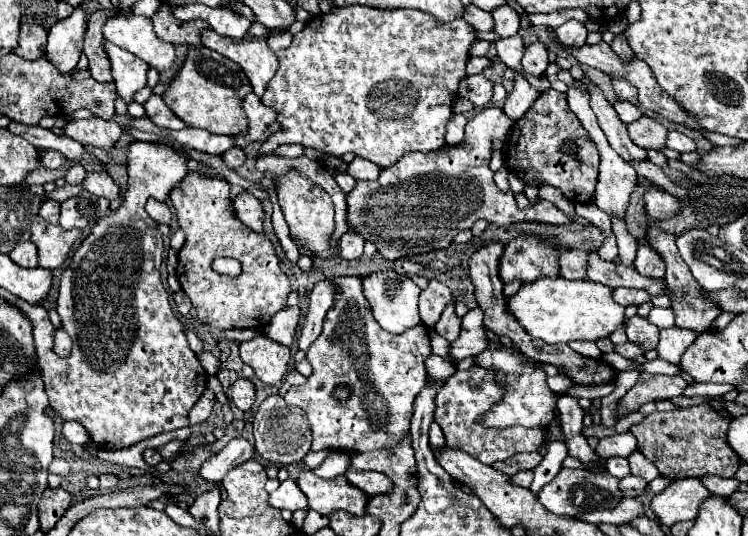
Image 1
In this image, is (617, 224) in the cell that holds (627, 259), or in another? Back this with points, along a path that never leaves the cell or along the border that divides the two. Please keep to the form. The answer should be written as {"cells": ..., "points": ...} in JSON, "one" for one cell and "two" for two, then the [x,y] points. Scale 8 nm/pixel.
{"cells":"one","points":[[624,242]]}

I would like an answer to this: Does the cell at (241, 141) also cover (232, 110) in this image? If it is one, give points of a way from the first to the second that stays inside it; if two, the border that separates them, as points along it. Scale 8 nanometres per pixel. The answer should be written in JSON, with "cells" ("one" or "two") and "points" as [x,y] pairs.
{"cells":"two","points":[[230,137],[242,134],[248,128],[248,120],[242,109],[242,101],[244,97],[248,96],[248,93],[253,92]]}

